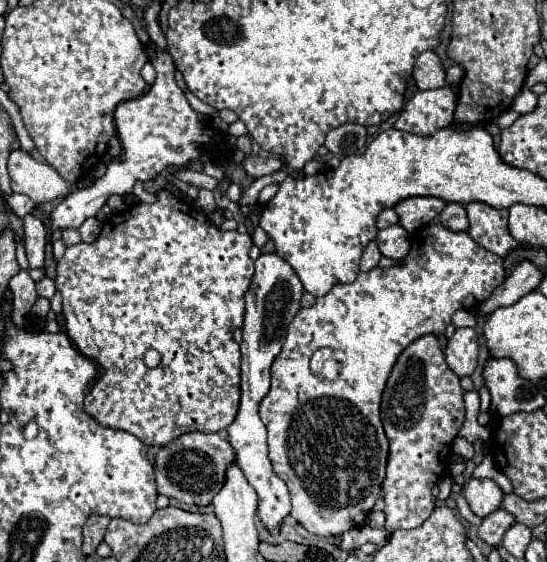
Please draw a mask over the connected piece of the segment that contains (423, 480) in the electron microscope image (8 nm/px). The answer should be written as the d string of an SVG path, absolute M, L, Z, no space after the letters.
M424 335L410 343L398 357L382 397L382 425L390 441L388 469L382 483L386 531L414 529L422 525L434 509L432 487L448 469L452 439L464 423L460 379L444 361L444 351L434 335Z

